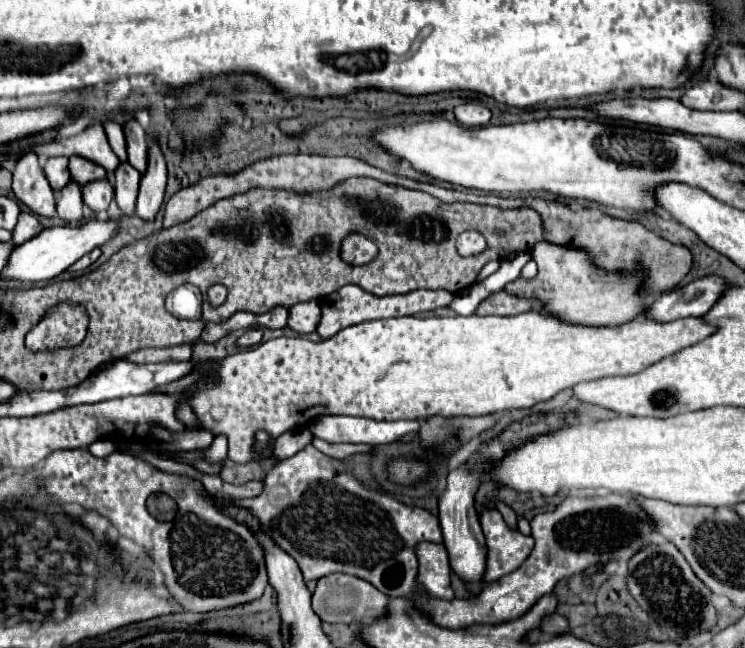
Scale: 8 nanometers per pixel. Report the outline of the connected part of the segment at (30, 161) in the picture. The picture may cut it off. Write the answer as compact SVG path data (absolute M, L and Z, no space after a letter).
M25 153L15 163L13 193L35 215L41 215L41 217L55 215L55 197L53 197L53 191L45 179L43 169L37 163L35 153Z

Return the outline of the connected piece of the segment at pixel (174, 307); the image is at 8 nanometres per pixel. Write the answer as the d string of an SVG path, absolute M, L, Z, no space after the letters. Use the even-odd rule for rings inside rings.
M181 285L167 295L167 309L179 319L201 317L201 291L195 285Z

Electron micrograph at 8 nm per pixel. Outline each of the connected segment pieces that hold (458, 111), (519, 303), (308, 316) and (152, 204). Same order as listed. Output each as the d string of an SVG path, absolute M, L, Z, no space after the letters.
M467 103L455 107L455 117L463 127L485 127L491 119L491 111L483 105Z
M499 291L479 305L477 315L519 315L529 309L539 309L539 301L537 299L531 299L531 301L519 299L505 291Z
M305 301L305 303L297 303L289 309L287 327L301 333L301 335L307 335L307 333L313 333L317 329L319 319L321 319L319 303L317 301Z
M153 143L149 147L149 167L141 177L141 187L139 187L139 199L135 211L139 219L147 223L155 221L155 215L163 205L165 185L167 185L167 167L157 143Z

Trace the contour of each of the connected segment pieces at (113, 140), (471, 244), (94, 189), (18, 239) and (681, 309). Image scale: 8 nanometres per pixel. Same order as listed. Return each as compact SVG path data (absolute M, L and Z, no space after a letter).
M107 121L105 125L105 133L109 137L109 145L111 149L115 151L115 155L119 157L121 163L127 163L127 143L125 143L125 133L123 133L123 127L113 123L113 121Z
M463 231L457 239L457 251L459 253L483 253L487 247L487 241L479 231Z
M103 179L103 181L93 181L81 187L83 191L83 201L93 213L103 213L107 211L111 199L113 199L113 185Z
M21 213L19 215L19 221L13 229L13 243L15 245L21 245L25 241L29 241L31 237L35 237L39 231L41 231L41 223L37 221L37 217L33 213Z
M709 275L703 279L695 279L685 287L659 295L657 301L653 301L643 311L643 317L657 323L671 323L685 317L705 315L725 289L727 285L719 277Z

